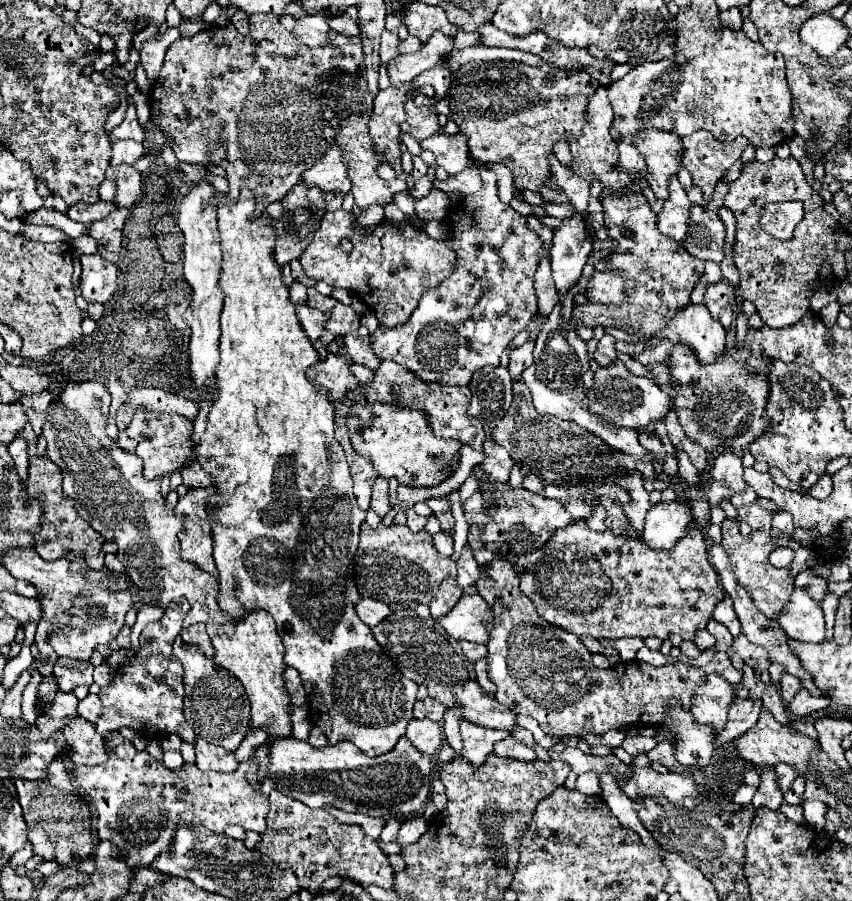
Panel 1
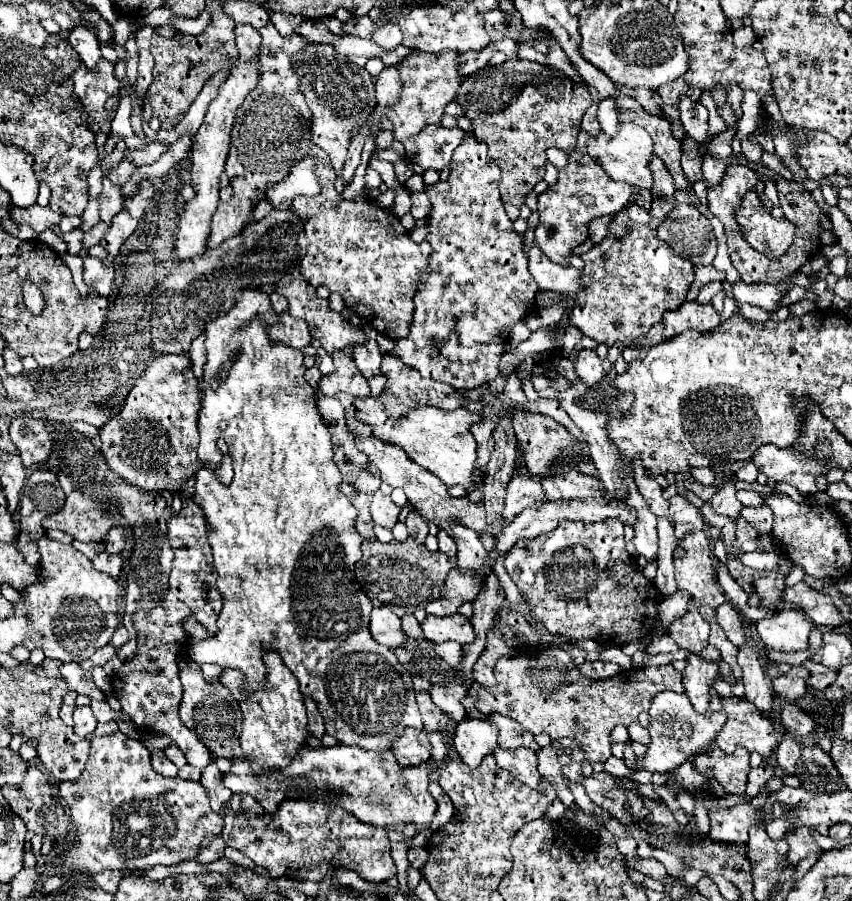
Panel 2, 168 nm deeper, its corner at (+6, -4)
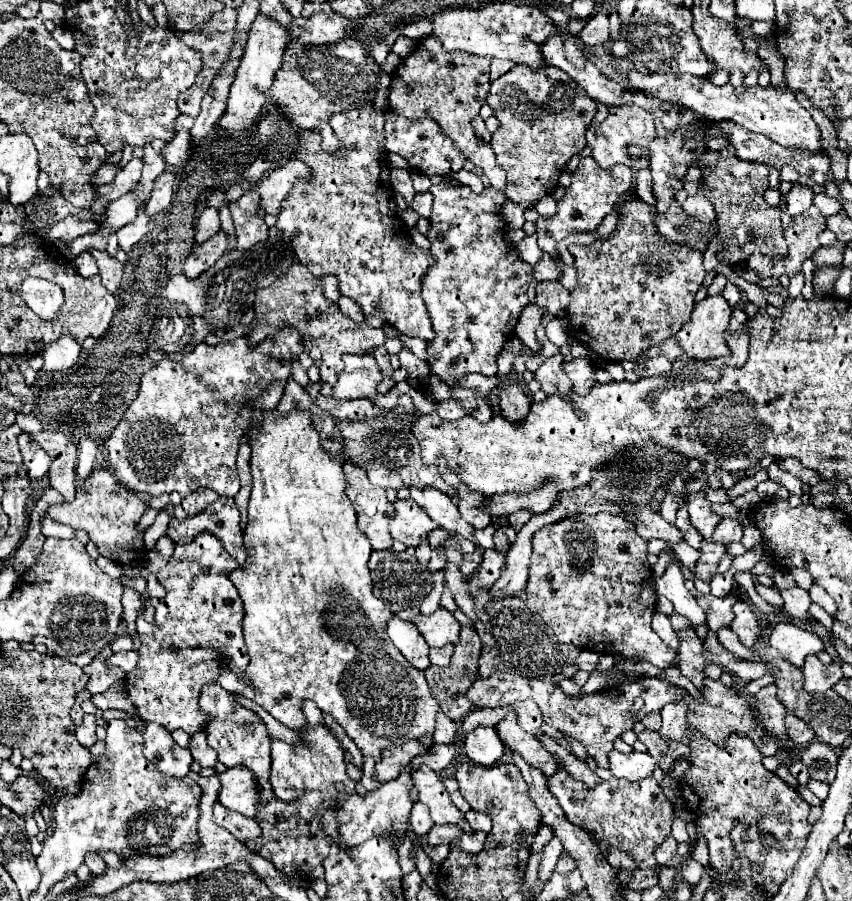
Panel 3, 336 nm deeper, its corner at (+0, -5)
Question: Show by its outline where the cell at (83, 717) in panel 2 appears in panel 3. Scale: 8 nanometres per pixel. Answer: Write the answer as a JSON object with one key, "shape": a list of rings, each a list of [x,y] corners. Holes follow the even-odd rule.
{"shape":[[[86,714],[84,722],[76,728],[76,738],[82,746],[90,748],[96,742],[96,716],[94,714]]]}

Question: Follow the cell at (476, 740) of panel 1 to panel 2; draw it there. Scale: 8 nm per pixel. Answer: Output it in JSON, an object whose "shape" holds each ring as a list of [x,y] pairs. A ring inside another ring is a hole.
{"shape":[[[466,719],[456,727],[454,747],[460,759],[468,767],[478,767],[486,755],[492,755],[498,747],[498,729],[490,721],[480,719]]]}

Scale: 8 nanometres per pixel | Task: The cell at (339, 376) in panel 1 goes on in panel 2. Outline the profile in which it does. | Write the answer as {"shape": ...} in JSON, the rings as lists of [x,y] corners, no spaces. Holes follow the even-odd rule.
{"shape":[[[336,351],[332,359],[334,359],[334,373],[320,379],[318,391],[324,395],[348,393],[354,397],[368,397],[370,395],[368,379],[358,371],[352,355],[348,351]]]}

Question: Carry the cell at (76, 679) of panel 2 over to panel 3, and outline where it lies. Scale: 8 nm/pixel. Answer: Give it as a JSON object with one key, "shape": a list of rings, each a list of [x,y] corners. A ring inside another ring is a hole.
{"shape":[[[122,682],[112,684],[112,686],[110,686],[106,692],[102,692],[102,694],[94,694],[94,696],[92,696],[92,704],[94,704],[96,708],[100,708],[100,710],[116,708],[116,710],[126,710],[126,712],[130,712],[130,714],[136,716],[134,706],[132,706],[132,702],[128,700],[128,692],[126,692],[126,688],[124,688]]]}

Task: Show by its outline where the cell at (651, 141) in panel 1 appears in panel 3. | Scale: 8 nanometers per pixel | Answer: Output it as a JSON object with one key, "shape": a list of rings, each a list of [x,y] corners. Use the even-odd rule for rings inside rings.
{"shape":[[[610,106],[610,114],[608,118],[598,124],[598,126],[590,126],[586,132],[586,142],[588,146],[592,146],[592,158],[602,166],[602,168],[612,168],[614,164],[626,164],[632,170],[644,170],[648,168],[648,144],[652,142],[652,138],[656,138],[656,126],[654,126],[654,118],[644,112],[638,106]]]}

